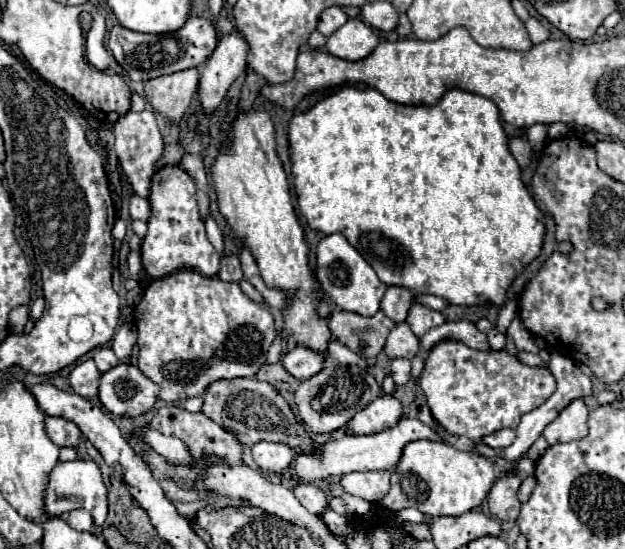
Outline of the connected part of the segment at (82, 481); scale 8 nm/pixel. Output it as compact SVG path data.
M70 460L70 462L58 462L50 476L44 490L44 506L42 512L46 518L62 516L64 512L72 512L76 508L84 508L92 514L94 524L102 526L108 516L108 502L106 502L106 486L100 476L100 468L92 460Z

